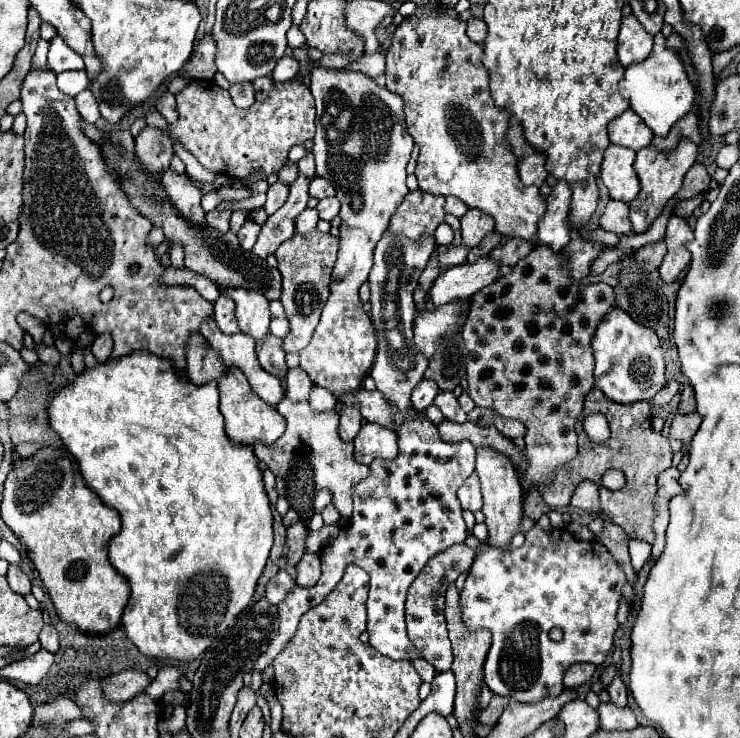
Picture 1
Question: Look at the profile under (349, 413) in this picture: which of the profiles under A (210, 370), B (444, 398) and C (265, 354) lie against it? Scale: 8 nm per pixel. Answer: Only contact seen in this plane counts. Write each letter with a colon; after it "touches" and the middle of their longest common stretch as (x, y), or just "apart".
A: apart
B: apart
C: apart

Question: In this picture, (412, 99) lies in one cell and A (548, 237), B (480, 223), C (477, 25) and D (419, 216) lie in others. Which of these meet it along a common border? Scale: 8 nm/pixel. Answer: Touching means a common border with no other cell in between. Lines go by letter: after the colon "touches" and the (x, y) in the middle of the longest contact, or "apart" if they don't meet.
A: touches (539, 222)
B: touches (485, 213)
C: touches (469, 37)
D: touches (431, 193)

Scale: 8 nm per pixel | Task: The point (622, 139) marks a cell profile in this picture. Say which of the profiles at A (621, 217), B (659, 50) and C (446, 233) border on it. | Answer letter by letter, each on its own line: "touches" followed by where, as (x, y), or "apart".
A: apart
B: touches (642, 120)
C: apart

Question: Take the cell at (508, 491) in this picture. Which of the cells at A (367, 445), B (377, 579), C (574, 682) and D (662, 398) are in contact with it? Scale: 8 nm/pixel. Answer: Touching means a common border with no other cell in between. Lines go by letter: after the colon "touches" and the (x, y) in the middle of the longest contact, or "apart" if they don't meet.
A: apart
B: touches (475, 460)
C: apart
D: apart

